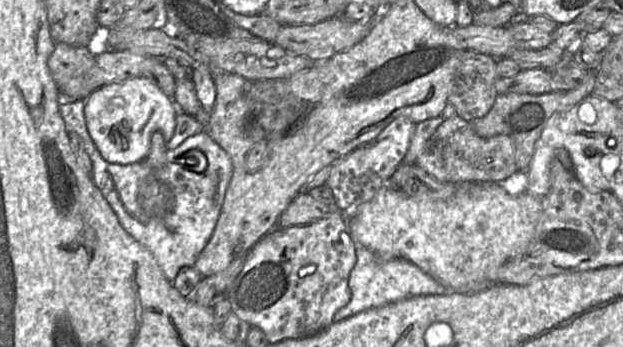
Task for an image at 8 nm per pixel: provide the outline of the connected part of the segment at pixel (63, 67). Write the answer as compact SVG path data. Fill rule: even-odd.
M56 43L47 65L61 90L61 87L71 79L89 70L95 60L95 56L86 47Z

